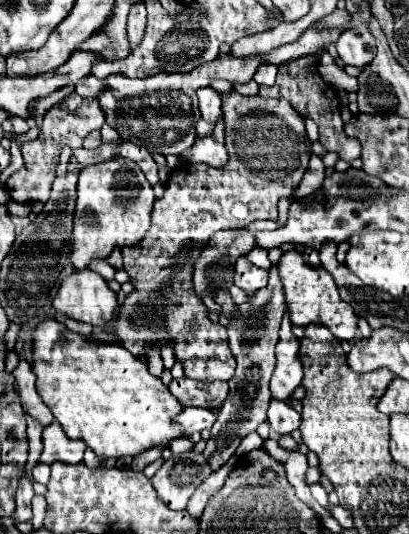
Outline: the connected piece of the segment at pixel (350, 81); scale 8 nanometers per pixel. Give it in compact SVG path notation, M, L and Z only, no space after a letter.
M326 50L322 52L322 58L320 58L320 62L318 62L318 72L320 72L320 76L322 76L328 84L332 84L336 90L344 90L344 92L348 92L348 90L358 90L356 78L350 78L350 76L334 62L334 58L332 58Z

